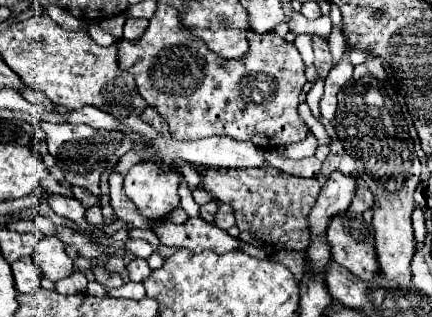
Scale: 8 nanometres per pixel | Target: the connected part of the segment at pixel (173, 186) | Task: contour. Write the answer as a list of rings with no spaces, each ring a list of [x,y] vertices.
[[[153,161],[135,165],[123,181],[125,195],[137,205],[139,213],[151,221],[161,221],[179,205],[179,175],[161,171]]]

